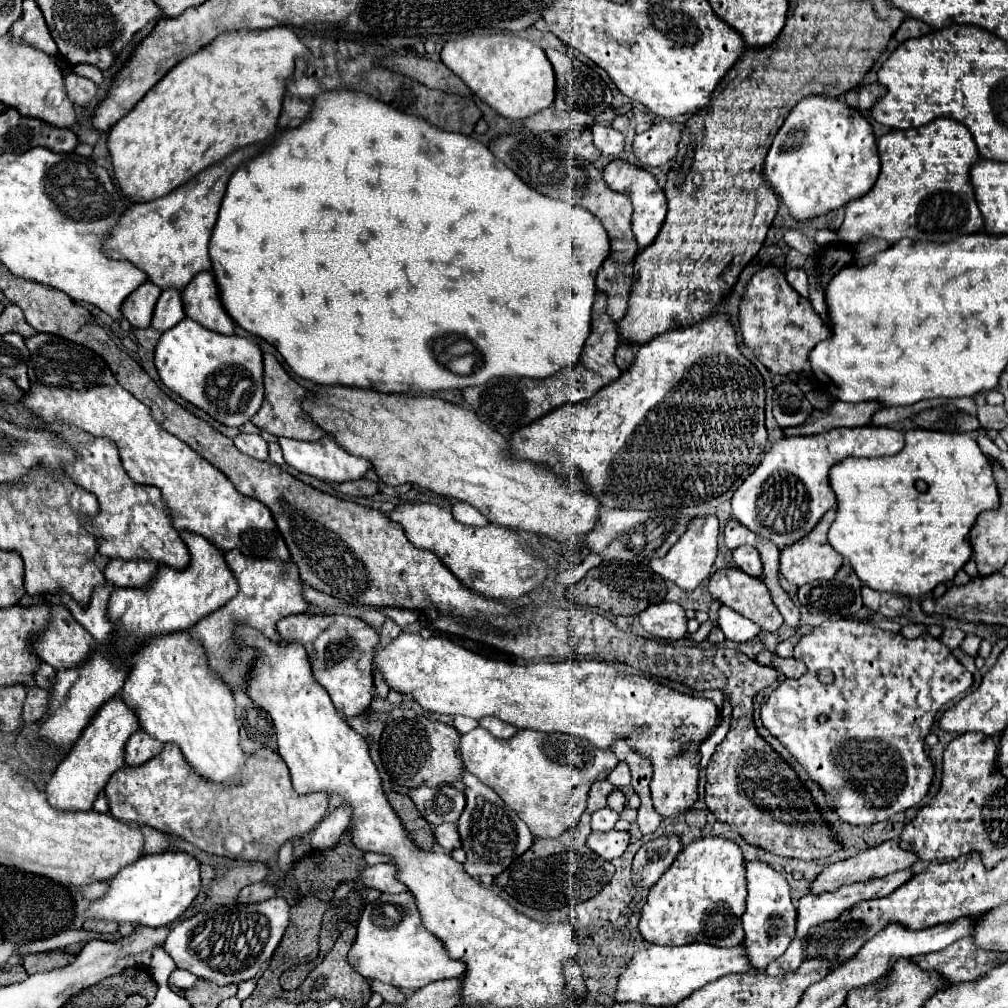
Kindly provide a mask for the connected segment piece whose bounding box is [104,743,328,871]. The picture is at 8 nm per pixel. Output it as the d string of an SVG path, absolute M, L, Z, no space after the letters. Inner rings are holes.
M168 743L154 759L138 767L126 765L116 771L110 777L104 793L108 797L112 817L118 821L148 825L158 831L178 835L194 843L198 849L214 855L262 861L276 871L278 849L282 843L310 833L324 817L328 797L324 793L298 795L292 789L286 763L270 749L250 755L244 775L246 785L230 783L216 787L216 783L200 779L200 775L196 775L188 763L184 763L180 749Z

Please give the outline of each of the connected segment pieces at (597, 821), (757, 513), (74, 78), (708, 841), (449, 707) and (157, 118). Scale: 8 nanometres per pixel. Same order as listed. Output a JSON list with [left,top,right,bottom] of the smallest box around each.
[[592,807,618,831],[732,427,904,549],[66,73,98,107],[640,837,746,947],[372,631,718,819],[108,27,310,203]]

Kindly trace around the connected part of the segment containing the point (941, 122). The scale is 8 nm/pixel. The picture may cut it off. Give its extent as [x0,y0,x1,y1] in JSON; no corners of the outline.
[838,117,982,243]

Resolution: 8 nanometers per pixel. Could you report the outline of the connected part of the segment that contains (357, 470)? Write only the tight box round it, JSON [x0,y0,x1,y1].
[278,437,372,483]

